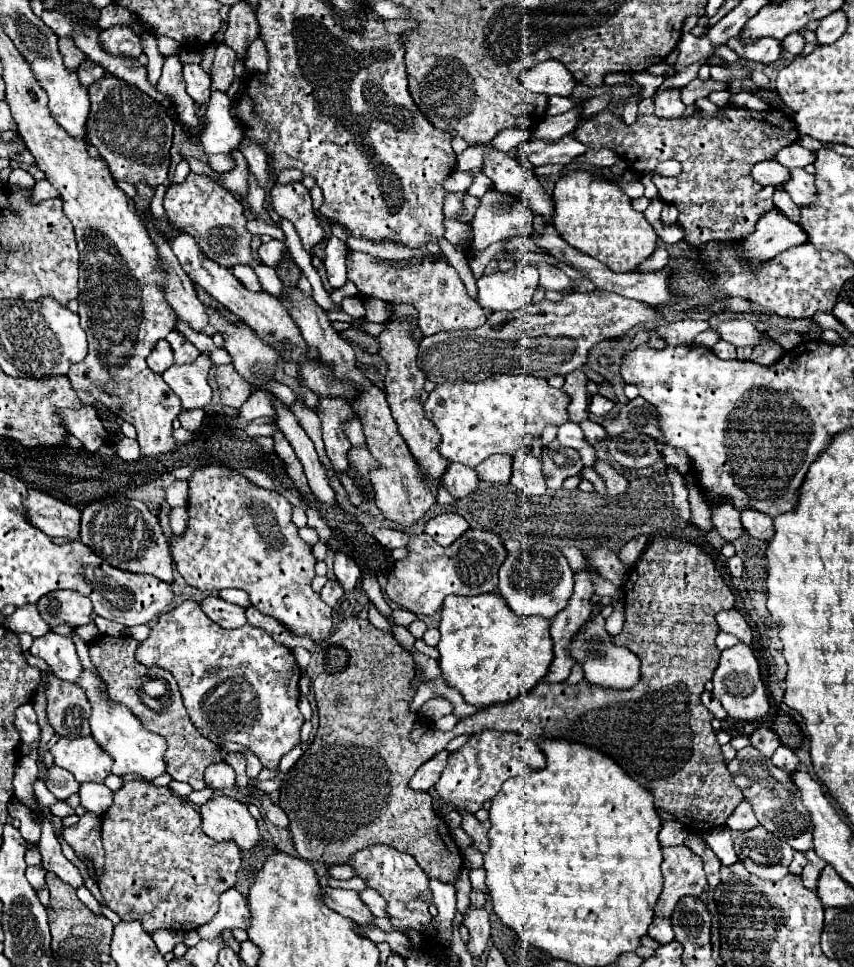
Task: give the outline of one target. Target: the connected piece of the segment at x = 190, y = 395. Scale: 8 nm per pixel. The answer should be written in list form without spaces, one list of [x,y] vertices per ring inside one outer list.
[[[199,355],[191,365],[171,365],[163,373],[163,381],[181,399],[183,409],[203,409],[211,401],[211,387],[207,383],[207,373],[213,367],[209,355]]]

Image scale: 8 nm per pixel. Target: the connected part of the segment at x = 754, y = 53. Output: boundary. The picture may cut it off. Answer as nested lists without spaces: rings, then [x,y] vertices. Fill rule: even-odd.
[[[741,37],[737,39],[729,39],[727,43],[729,49],[733,49],[737,53],[737,57],[741,59],[749,59],[749,61],[757,61],[757,63],[765,63],[771,65],[779,59],[781,53],[781,43],[775,39],[757,39],[757,43],[741,43]]]

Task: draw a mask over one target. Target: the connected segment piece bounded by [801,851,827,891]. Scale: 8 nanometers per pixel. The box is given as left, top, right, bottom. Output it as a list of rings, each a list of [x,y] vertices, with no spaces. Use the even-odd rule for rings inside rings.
[[[807,851],[805,857],[807,857],[807,865],[805,865],[801,877],[803,877],[803,881],[805,881],[805,887],[809,887],[811,891],[815,891],[817,879],[819,879],[819,875],[821,875],[821,871],[823,871],[823,867],[825,867],[827,863],[825,863],[823,859],[819,859],[819,857],[815,855],[815,851]]]

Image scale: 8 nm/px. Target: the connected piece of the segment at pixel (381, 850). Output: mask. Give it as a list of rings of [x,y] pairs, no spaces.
[[[377,845],[377,847],[367,847],[363,851],[357,851],[351,855],[349,865],[353,867],[355,875],[361,877],[367,887],[379,891],[385,901],[387,901],[387,919],[391,921],[393,929],[407,935],[409,931],[417,931],[419,935],[423,933],[423,927],[431,923],[431,913],[429,913],[429,903],[421,901],[419,895],[423,891],[429,891],[429,877],[419,869],[415,859],[407,853],[401,853],[397,849]]]

